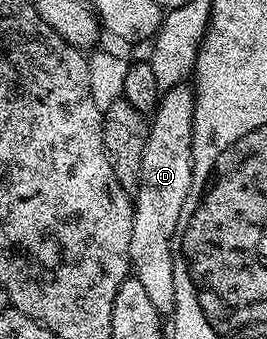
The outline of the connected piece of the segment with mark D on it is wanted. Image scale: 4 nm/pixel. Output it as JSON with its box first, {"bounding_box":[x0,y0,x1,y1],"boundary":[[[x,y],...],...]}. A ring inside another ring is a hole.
{"bounding_box":[128,83,194,316],"boundary":[[[188,83],[164,89],[157,111],[149,120],[140,182],[133,198],[131,243],[128,246],[130,267],[134,279],[142,283],[150,301],[163,316],[172,313],[174,307],[173,240],[193,173],[194,95],[194,89]]]}

